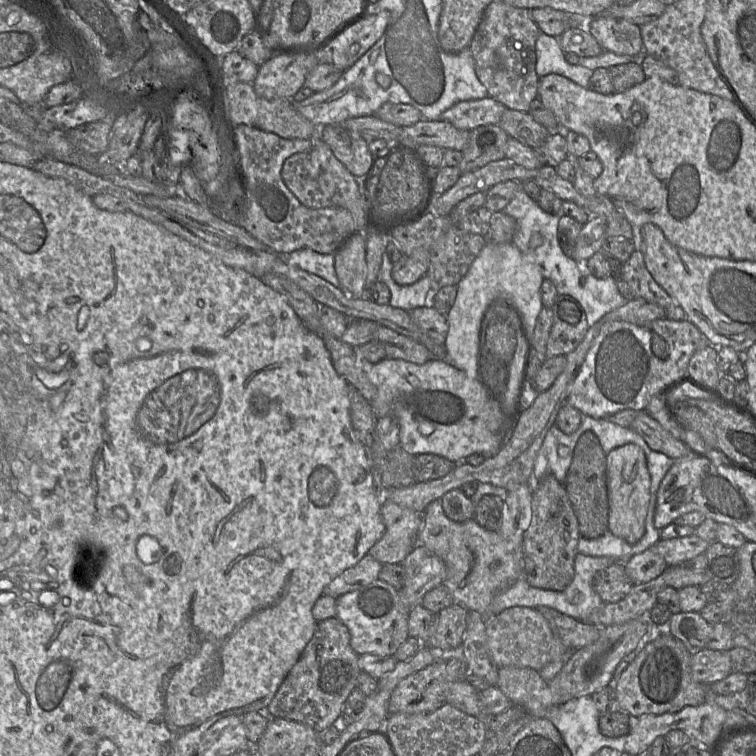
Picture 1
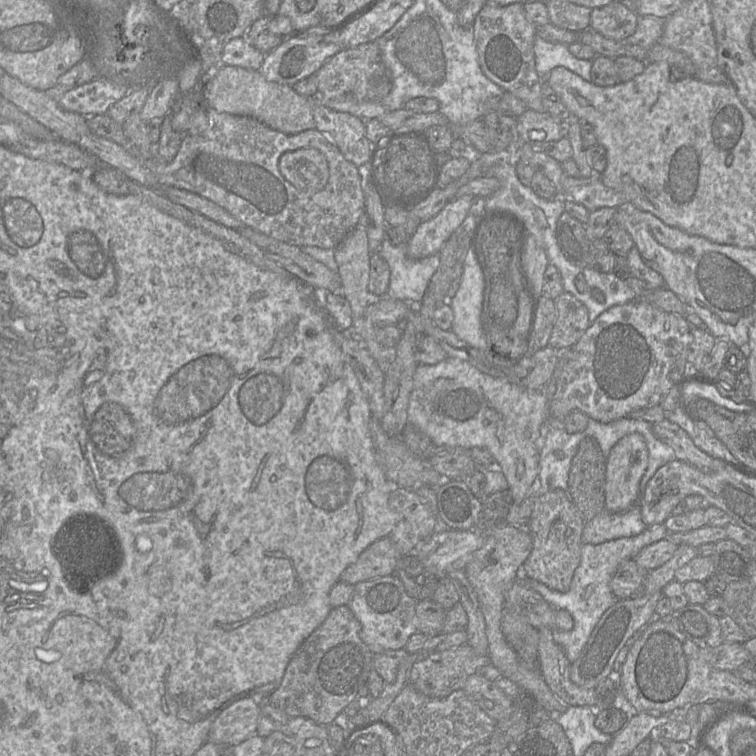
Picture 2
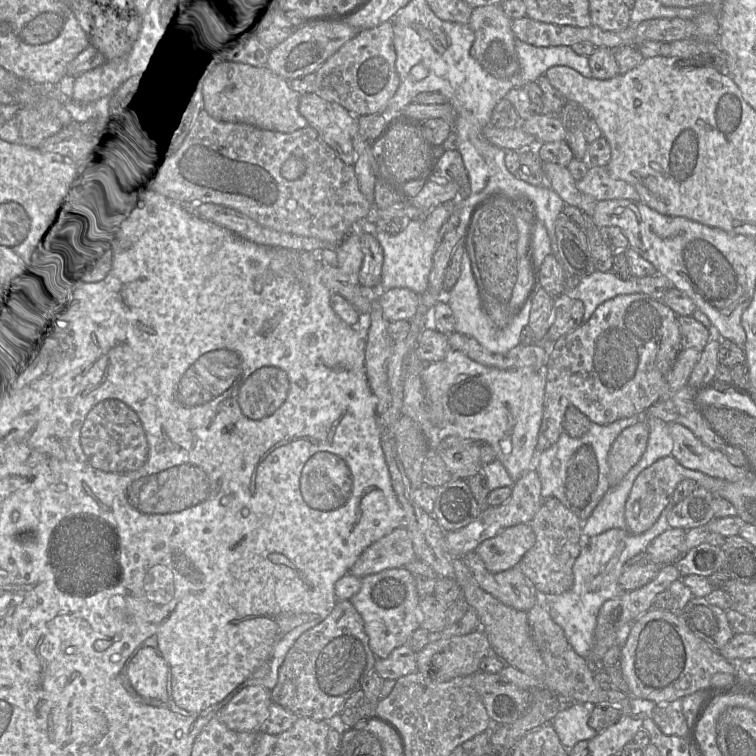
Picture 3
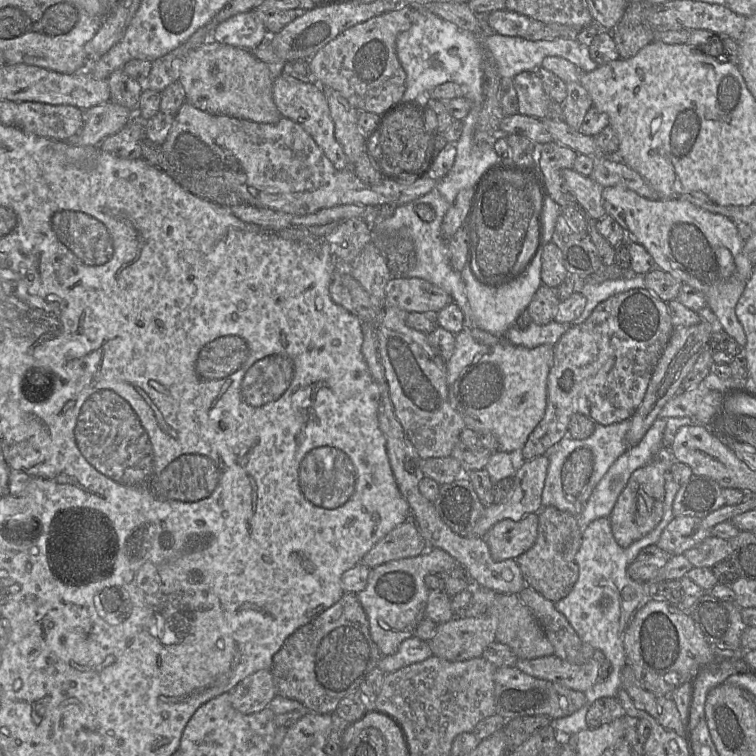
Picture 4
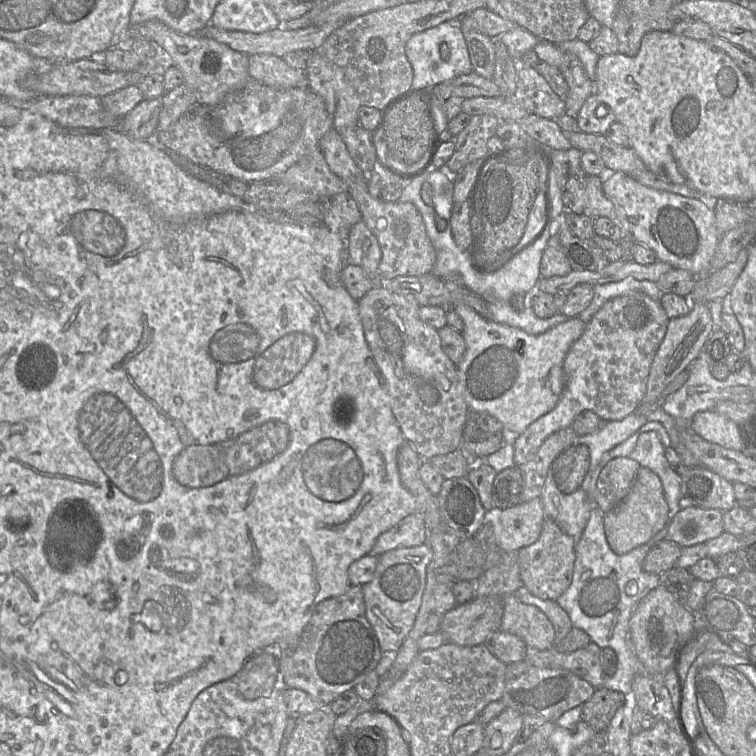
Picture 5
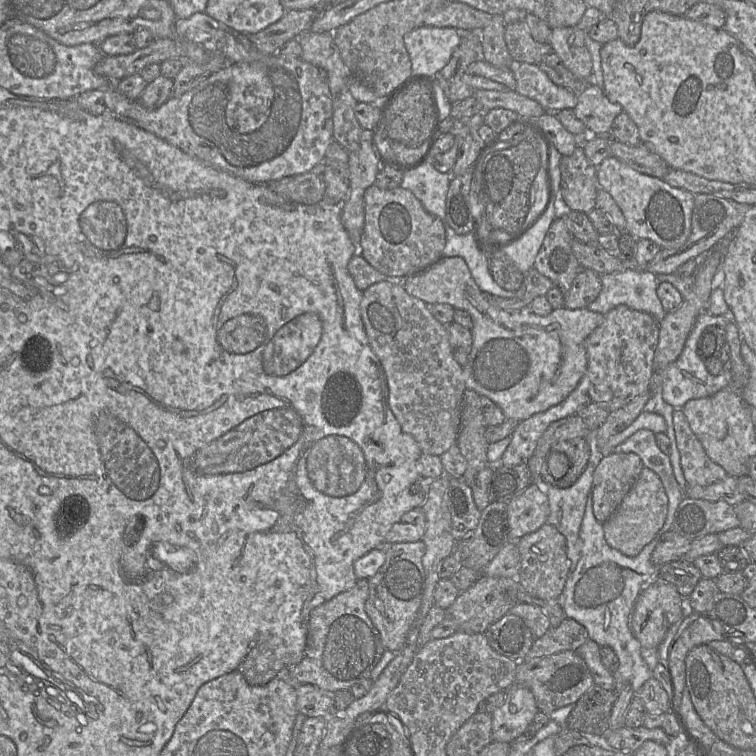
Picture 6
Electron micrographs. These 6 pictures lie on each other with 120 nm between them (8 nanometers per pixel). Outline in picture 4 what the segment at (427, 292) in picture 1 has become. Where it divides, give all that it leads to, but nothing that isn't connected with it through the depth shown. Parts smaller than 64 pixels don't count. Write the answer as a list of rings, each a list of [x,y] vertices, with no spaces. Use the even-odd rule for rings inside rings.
[[[435,187],[413,202],[396,206],[391,217],[377,221],[374,227],[372,227],[373,242],[378,246],[378,233],[392,233],[406,227],[414,242],[416,263],[405,275],[396,275],[394,277],[421,278],[446,291],[463,311],[467,327],[470,321],[470,306],[466,295],[465,283],[461,273],[455,271],[450,264],[448,242],[443,239],[441,234],[441,225],[449,210],[449,206],[450,204],[443,198],[437,187]],[[417,205],[432,208],[434,219],[430,222],[422,220],[417,213]]]

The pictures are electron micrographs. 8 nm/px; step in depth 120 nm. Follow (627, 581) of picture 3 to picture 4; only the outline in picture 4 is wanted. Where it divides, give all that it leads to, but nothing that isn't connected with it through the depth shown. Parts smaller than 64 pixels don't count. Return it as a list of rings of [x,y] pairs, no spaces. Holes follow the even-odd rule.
[[[656,544],[650,545],[644,548],[629,564],[627,573],[636,582],[654,581],[671,557],[669,553]]]

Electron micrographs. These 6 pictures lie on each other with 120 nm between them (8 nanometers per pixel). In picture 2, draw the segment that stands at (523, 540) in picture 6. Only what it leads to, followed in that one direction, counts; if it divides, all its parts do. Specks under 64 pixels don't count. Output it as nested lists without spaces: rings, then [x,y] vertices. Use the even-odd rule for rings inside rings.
[[[555,489],[537,493],[532,514],[525,526],[532,536],[532,550],[523,564],[521,575],[561,593],[567,592],[580,563],[584,524],[580,511],[566,491]]]

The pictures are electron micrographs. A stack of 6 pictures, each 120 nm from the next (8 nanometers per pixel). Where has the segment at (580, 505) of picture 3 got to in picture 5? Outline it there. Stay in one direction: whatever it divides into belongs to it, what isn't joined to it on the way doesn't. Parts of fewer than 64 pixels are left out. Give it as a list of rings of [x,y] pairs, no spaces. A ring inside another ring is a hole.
[[[584,444],[571,445],[552,462],[558,489],[564,494],[577,491],[589,472],[590,450]]]

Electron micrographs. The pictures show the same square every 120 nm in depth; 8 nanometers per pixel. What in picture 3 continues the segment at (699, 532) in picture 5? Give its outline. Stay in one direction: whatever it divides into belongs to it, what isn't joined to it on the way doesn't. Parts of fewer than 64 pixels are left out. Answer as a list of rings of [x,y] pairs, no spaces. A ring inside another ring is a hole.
[[[670,527],[649,544],[646,552],[659,565],[675,563],[681,556],[686,532],[682,528]]]

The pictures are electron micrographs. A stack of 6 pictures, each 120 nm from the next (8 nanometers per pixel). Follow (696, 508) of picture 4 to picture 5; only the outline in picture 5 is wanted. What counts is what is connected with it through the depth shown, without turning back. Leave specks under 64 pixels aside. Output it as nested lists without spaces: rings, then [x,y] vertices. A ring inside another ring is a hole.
[[[682,463],[677,473],[681,476],[681,509],[699,507],[725,512],[736,505],[733,483],[716,473],[701,466],[686,467]]]

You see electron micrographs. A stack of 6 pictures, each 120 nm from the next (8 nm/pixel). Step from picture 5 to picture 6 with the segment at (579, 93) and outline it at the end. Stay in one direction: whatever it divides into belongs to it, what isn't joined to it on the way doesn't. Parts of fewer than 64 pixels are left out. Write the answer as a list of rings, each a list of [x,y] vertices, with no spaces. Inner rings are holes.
[[[558,27],[551,31],[552,51],[576,77],[590,79],[592,59],[585,44],[587,32],[574,27]]]

